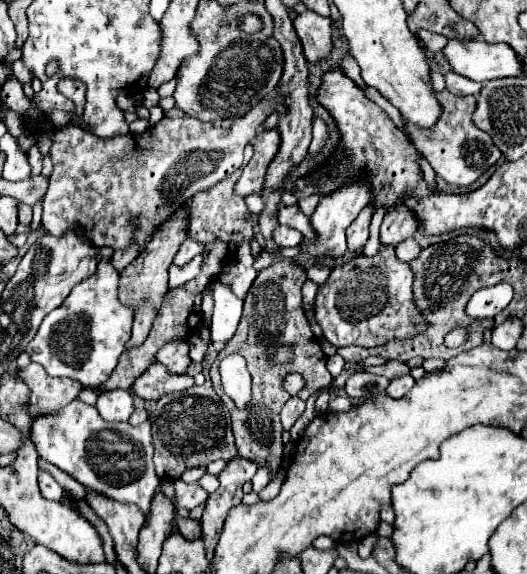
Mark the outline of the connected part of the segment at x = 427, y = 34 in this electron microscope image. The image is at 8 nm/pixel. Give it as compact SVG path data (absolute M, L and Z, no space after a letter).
M419 31L417 33L419 35L419 39L425 43L425 47L429 49L429 51L433 51L433 53L439 53L439 51L443 51L443 43L447 41L447 37L443 37L443 35L439 35L439 33L431 33L431 31Z

